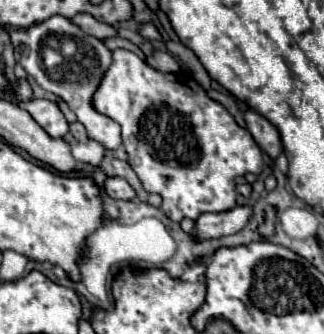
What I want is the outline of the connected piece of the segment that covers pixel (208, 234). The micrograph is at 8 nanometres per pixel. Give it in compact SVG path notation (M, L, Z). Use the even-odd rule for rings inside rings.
M237 206L229 212L219 214L201 214L195 220L195 240L209 240L221 238L227 234L239 232L251 218L251 206Z

